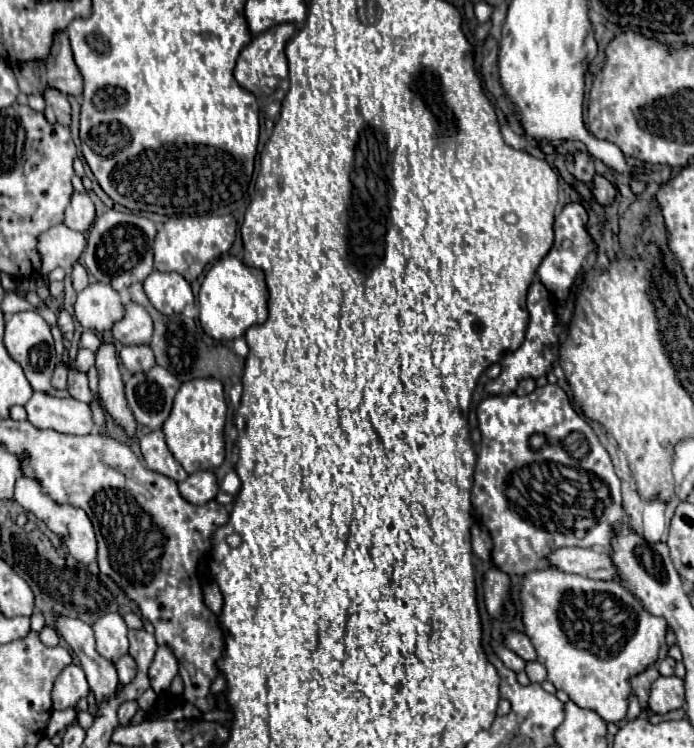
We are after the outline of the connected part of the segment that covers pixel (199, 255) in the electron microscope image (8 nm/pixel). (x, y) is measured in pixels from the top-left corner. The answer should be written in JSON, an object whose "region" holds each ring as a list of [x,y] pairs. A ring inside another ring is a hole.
{"region":[[[187,216],[187,218],[169,218],[155,236],[155,270],[159,272],[179,272],[187,282],[193,282],[201,276],[203,268],[229,252],[235,240],[235,218],[227,216]]]}

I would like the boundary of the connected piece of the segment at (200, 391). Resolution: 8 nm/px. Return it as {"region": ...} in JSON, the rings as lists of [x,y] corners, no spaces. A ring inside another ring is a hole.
{"region":[[[197,378],[197,380],[185,382],[179,388],[175,402],[173,402],[171,416],[163,424],[163,432],[165,432],[169,450],[189,474],[197,470],[213,470],[223,464],[225,460],[225,440],[223,440],[225,416],[227,416],[227,402],[225,402],[223,384],[219,380]]]}

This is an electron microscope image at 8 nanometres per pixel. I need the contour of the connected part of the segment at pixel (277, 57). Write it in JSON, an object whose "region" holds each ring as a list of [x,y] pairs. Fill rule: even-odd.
{"region":[[[277,24],[265,32],[261,32],[259,36],[255,36],[247,48],[243,48],[243,52],[239,54],[237,58],[237,66],[233,70],[233,76],[235,80],[239,82],[239,86],[251,94],[255,94],[257,98],[259,96],[265,96],[265,94],[271,94],[269,88],[263,88],[259,84],[259,78],[261,76],[275,76],[279,80],[285,80],[287,78],[287,56],[285,56],[285,44],[289,42],[289,38],[295,34],[295,26],[293,24]]]}

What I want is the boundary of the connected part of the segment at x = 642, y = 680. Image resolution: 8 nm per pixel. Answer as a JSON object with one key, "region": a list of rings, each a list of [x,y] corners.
{"region":[[[649,666],[649,670],[643,670],[641,674],[637,674],[637,676],[633,676],[633,678],[631,678],[631,688],[633,688],[633,692],[637,694],[639,704],[641,704],[641,708],[643,708],[643,710],[647,708],[649,688],[651,688],[651,684],[653,684],[657,678],[659,678],[657,666]]]}

